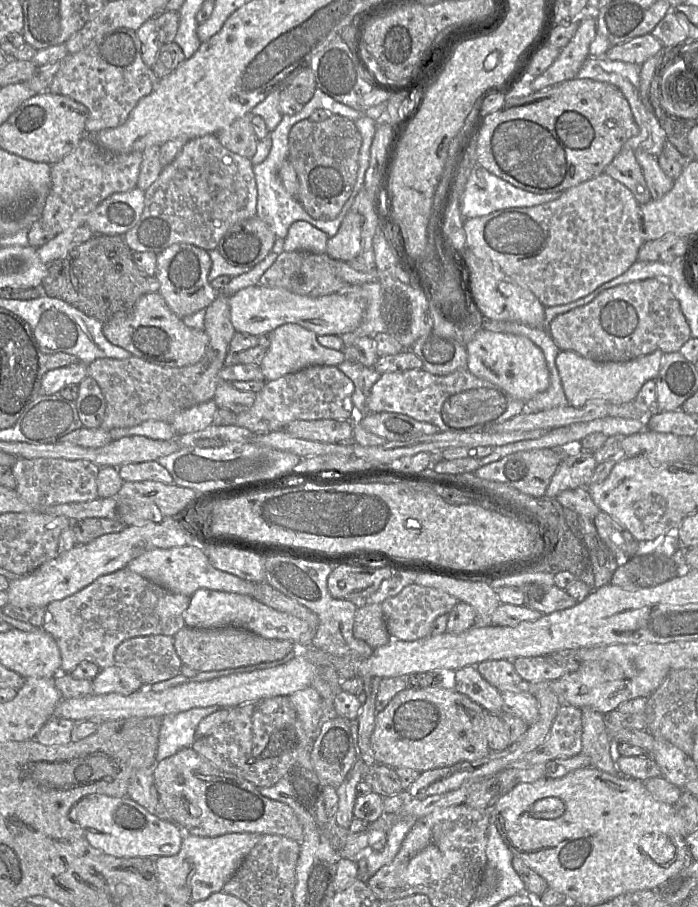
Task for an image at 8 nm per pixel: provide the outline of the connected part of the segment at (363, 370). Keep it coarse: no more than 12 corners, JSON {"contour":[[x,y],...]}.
{"contour":[[345,359],[337,366],[354,384],[356,415],[367,399],[381,374],[375,367]]}

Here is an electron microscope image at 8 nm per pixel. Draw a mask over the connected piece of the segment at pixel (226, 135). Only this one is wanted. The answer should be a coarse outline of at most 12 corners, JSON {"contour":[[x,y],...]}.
{"contour":[[250,112],[215,134],[248,159],[258,143]]}

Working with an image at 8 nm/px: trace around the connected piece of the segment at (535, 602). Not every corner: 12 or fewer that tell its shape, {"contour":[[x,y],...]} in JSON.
{"contour":[[534,582],[520,588],[524,605],[542,614],[576,604],[565,590]]}

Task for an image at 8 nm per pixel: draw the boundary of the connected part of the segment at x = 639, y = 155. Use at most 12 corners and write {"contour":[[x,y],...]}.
{"contour":[[637,150],[653,200],[661,199],[674,185],[662,170],[658,156]]}

